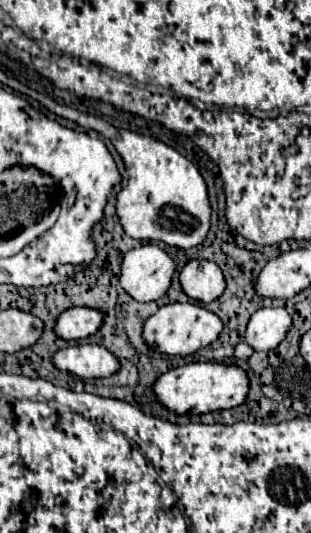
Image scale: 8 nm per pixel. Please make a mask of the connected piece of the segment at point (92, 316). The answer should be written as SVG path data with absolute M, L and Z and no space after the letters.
M71 307L57 319L55 333L67 341L85 339L103 325L103 313L91 307Z

